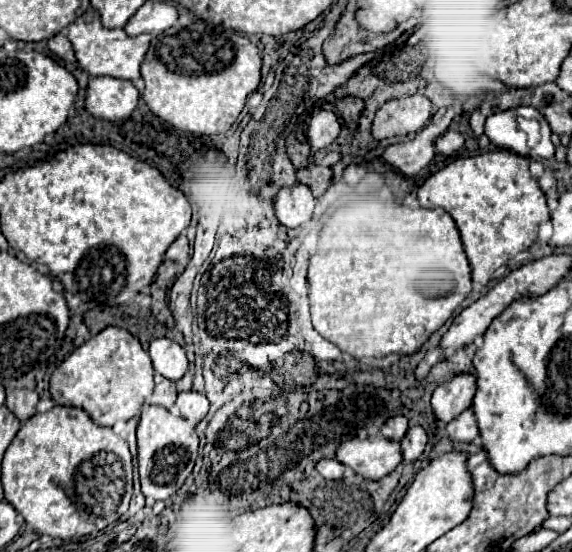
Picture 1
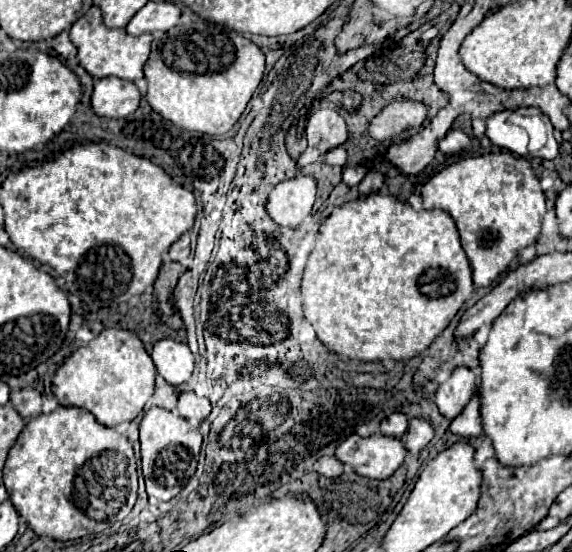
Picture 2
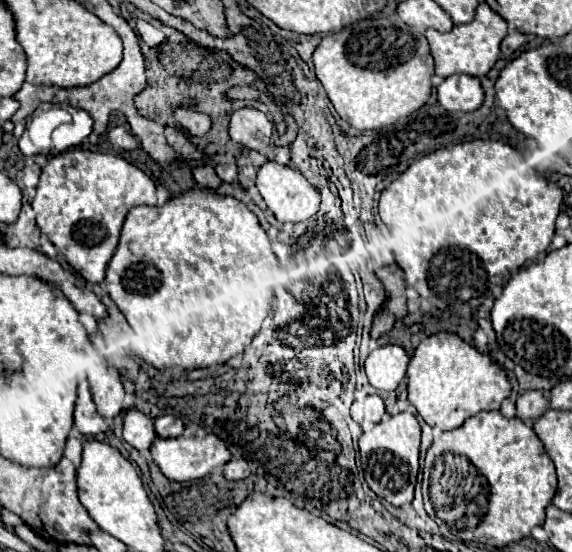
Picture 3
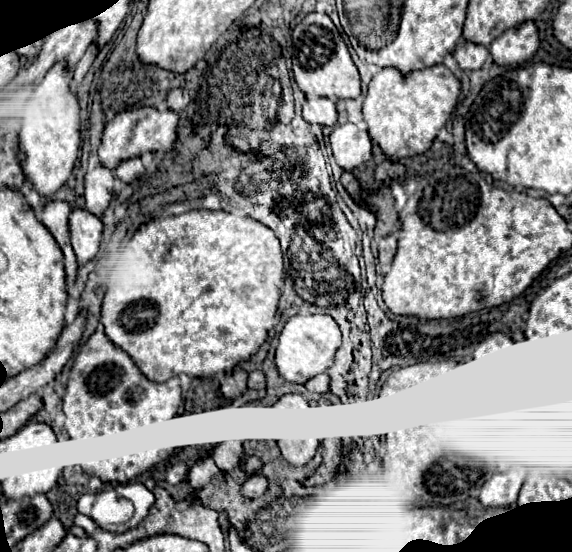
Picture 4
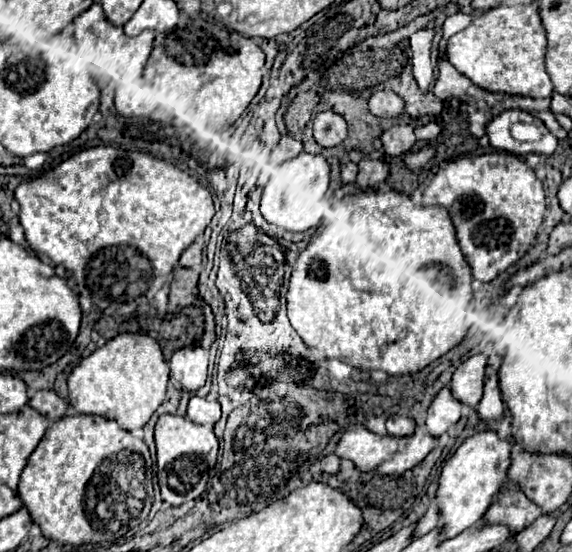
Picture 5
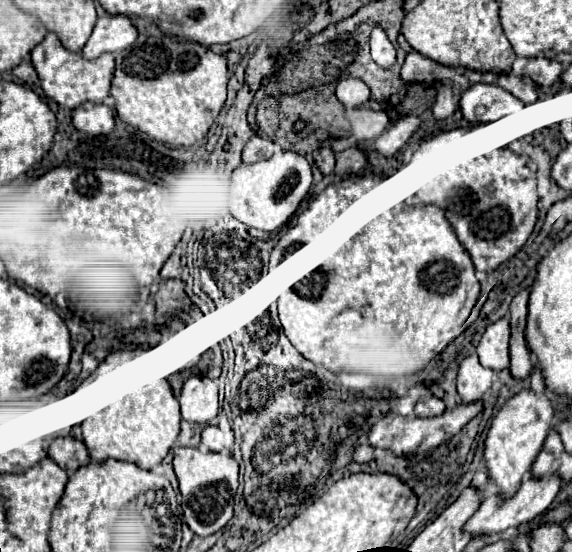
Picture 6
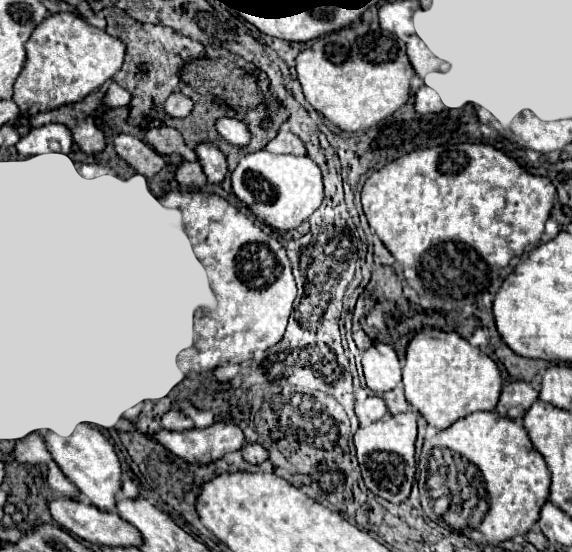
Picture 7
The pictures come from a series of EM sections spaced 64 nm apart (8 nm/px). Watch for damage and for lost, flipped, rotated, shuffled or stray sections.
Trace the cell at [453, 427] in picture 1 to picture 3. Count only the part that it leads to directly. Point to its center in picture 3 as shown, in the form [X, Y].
[89, 423]

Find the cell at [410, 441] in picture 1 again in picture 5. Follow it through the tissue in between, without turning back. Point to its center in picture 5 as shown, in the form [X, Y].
[445, 413]

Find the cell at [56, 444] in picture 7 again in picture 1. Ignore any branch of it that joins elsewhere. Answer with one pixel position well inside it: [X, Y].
[440, 499]

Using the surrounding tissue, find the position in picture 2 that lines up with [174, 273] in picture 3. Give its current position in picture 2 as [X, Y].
[405, 277]

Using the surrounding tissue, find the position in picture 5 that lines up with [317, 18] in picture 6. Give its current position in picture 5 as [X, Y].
[363, 25]

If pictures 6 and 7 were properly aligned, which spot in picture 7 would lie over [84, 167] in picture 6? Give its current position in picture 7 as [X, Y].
[454, 144]

